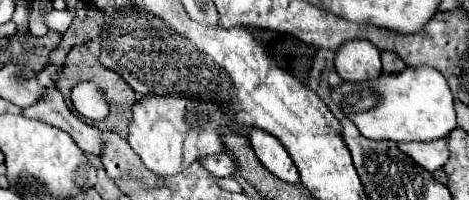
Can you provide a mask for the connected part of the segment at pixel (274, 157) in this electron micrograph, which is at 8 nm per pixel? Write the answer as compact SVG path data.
M260 128L250 130L250 144L254 148L254 154L258 160L280 180L288 184L298 184L300 176L296 170L296 164L292 162L286 148L268 132L262 132Z

